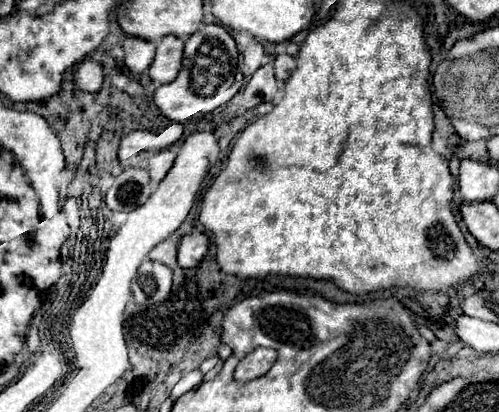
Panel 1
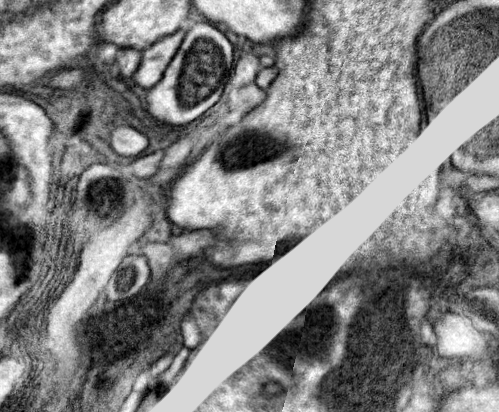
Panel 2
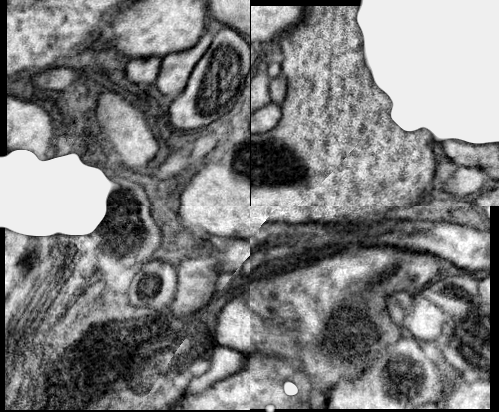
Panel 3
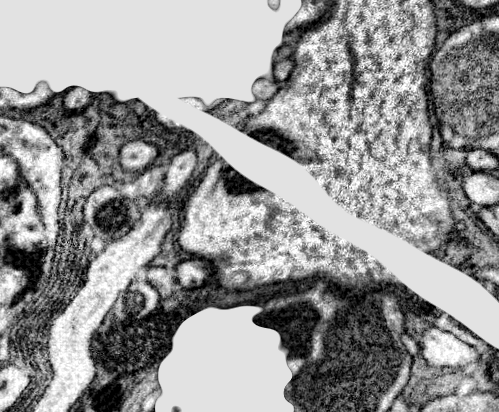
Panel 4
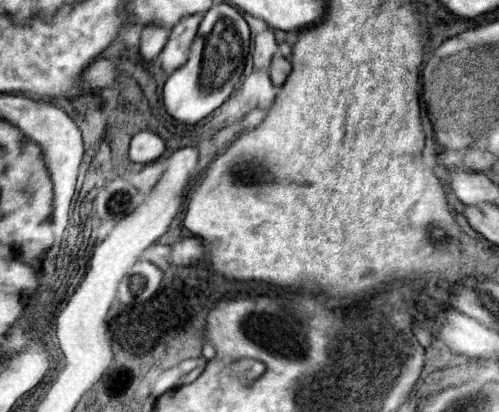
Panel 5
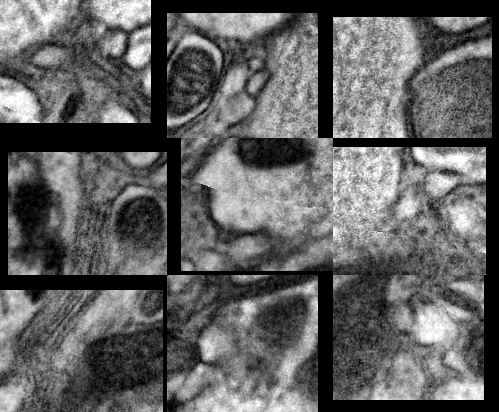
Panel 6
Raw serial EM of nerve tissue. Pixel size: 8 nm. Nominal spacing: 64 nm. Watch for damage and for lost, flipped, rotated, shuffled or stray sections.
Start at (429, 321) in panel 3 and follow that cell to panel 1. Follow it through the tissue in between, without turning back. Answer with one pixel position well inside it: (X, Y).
(484, 337)

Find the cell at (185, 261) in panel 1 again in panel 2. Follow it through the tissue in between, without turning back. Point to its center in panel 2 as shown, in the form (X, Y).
(190, 245)

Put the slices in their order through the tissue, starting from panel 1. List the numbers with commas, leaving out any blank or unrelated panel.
1, 5, 4, 2, 6, 3

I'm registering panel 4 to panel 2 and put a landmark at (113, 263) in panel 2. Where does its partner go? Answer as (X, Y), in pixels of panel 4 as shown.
(121, 285)

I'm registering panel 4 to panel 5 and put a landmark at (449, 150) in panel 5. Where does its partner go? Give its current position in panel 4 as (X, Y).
(456, 146)

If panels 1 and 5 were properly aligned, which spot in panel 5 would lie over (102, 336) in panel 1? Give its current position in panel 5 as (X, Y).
(88, 335)

